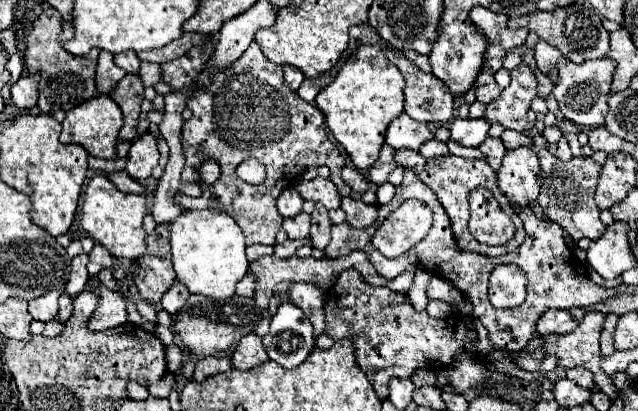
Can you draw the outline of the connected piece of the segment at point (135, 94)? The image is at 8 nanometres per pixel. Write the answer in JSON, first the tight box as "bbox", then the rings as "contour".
{"bbox":[111,74,143,142],"contour":[[[127,74],[117,88],[113,90],[111,98],[119,104],[123,112],[123,128],[119,132],[119,140],[123,142],[133,142],[139,138],[137,132],[137,122],[139,122],[139,112],[141,112],[141,102],[143,102],[143,84],[137,74]]]}

